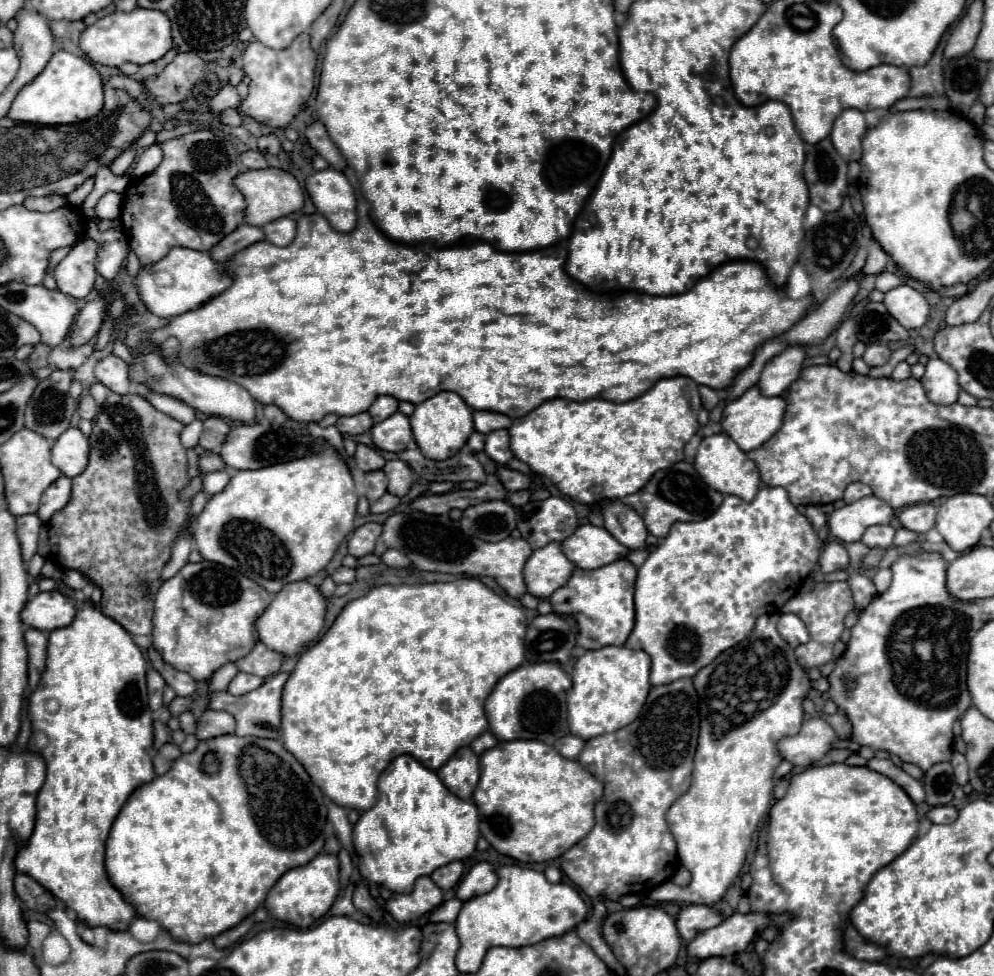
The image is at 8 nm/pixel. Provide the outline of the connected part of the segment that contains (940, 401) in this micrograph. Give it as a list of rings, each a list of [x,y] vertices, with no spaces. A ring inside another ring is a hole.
[[[929,359],[925,365],[925,375],[921,377],[923,389],[931,403],[935,405],[951,405],[957,401],[957,395],[961,391],[957,383],[955,369],[947,365],[941,359]]]

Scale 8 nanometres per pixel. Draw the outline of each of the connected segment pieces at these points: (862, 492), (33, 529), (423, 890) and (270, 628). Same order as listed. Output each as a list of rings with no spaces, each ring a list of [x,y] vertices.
[[[851,483],[851,485],[845,489],[843,501],[845,501],[845,503],[853,503],[853,501],[859,501],[861,497],[871,495],[871,493],[873,493],[871,487],[867,487],[865,483]]]
[[[21,515],[17,517],[17,535],[21,541],[23,561],[27,563],[37,553],[37,539],[41,531],[41,521],[37,515]]]
[[[419,877],[409,895],[391,895],[385,903],[385,911],[391,913],[399,923],[417,923],[441,903],[441,889],[429,877]]]
[[[295,581],[279,591],[267,611],[257,619],[259,641],[271,649],[279,651],[283,657],[299,655],[309,643],[313,643],[325,623],[325,597],[307,581]]]

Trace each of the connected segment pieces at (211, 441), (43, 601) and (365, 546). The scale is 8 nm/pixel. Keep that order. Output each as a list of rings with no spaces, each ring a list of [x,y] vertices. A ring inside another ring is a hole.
[[[207,417],[199,445],[209,451],[219,451],[219,447],[223,445],[223,439],[227,437],[227,431],[231,431],[231,423],[227,419]]]
[[[47,591],[47,593],[37,593],[21,611],[21,621],[33,629],[39,631],[53,631],[59,627],[67,627],[77,609],[67,595],[59,591]]]
[[[365,523],[359,529],[355,529],[355,533],[349,539],[349,555],[359,559],[359,557],[373,553],[375,541],[377,541],[379,535],[381,535],[379,523]]]

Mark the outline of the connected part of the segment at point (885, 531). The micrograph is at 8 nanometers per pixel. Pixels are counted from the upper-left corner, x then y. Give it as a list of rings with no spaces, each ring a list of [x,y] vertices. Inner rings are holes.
[[[873,525],[863,533],[861,543],[865,543],[867,547],[891,547],[895,537],[895,529],[891,525]]]

